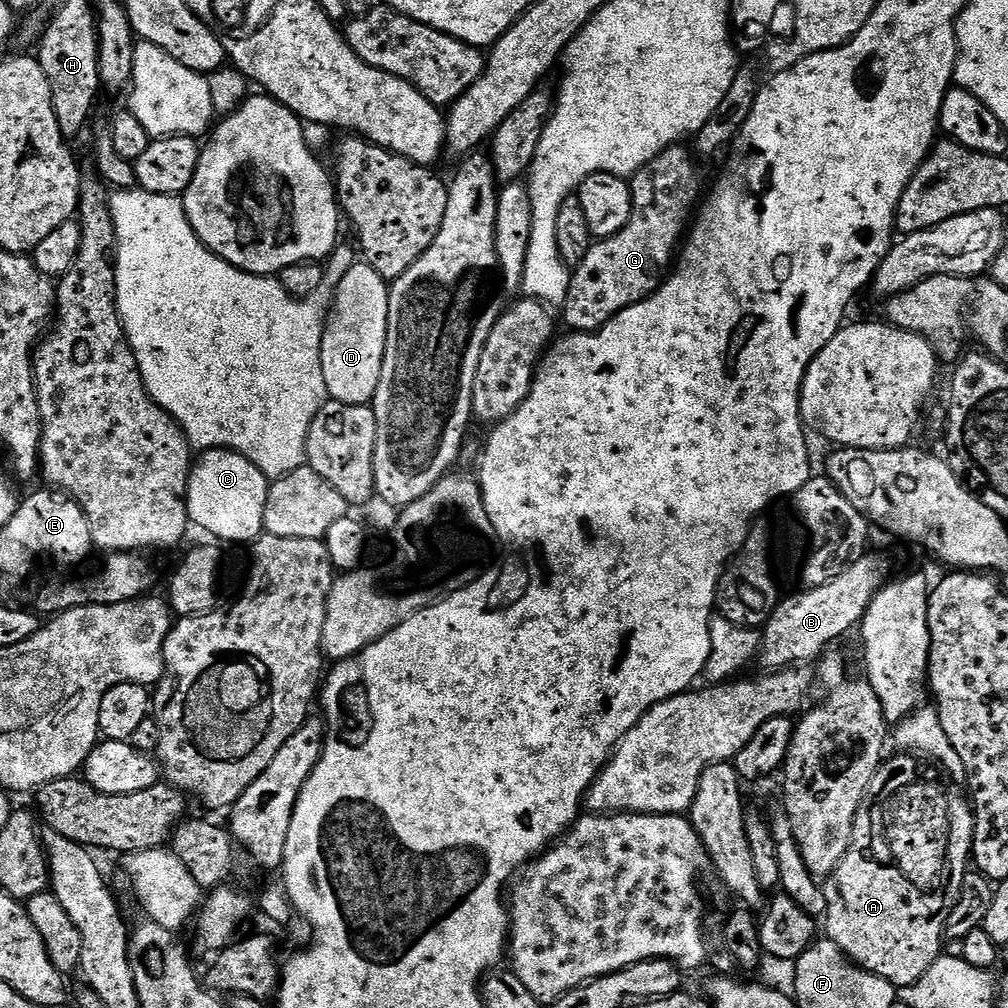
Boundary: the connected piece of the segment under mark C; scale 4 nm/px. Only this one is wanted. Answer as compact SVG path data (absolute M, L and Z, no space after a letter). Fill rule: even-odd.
M210 448L195 457L188 474L186 505L188 518L217 541L229 540L232 544L255 541L264 532L264 510L270 481L256 466L237 452L224 448Z

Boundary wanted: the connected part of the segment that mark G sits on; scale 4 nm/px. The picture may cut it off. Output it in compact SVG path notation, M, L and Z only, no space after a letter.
M684 146L668 148L631 176L632 209L626 226L609 240L596 240L592 249L586 254L586 258L582 258L582 262L575 265L568 281L568 293L564 299L562 311L564 311L564 320L572 327L569 329L573 333L597 332L603 324L613 320L621 310L642 302L660 287L661 277L669 271L677 255L678 245L693 219L693 209L697 207L701 199L700 176L696 173L695 162L692 161L693 153L689 152L684 149Z

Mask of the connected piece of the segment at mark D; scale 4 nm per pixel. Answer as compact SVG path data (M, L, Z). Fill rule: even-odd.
M358 262L343 275L333 292L320 347L322 378L329 397L344 405L369 405L376 393L378 374L385 356L388 290L387 281L376 270Z

